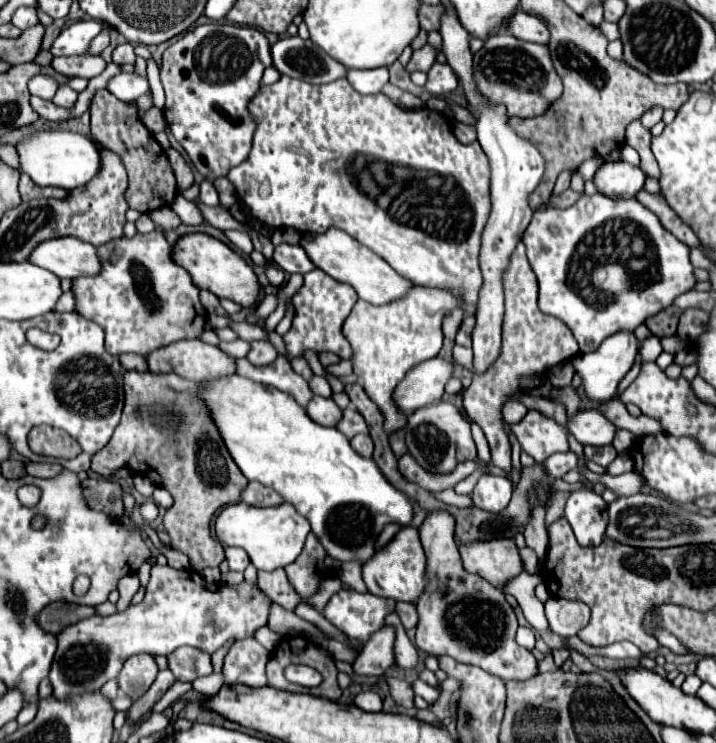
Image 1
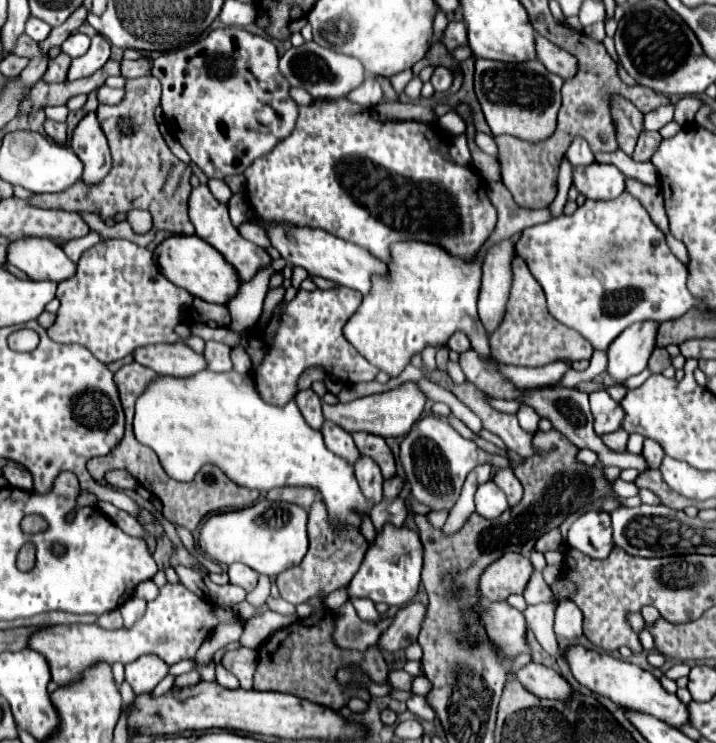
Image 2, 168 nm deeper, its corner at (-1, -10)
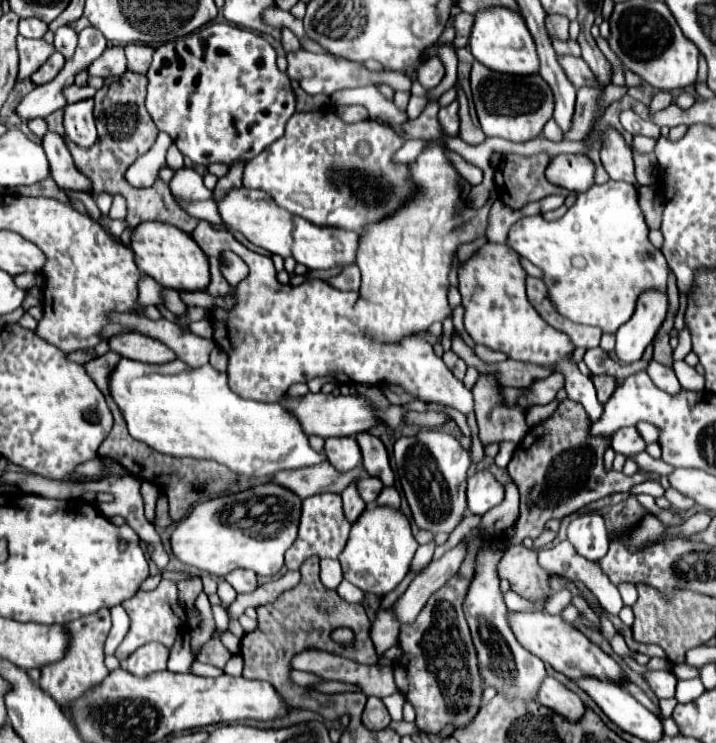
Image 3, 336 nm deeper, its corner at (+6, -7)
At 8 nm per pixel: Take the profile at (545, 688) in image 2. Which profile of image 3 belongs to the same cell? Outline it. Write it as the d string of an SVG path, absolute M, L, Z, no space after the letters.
M555 677L543 679L543 683L537 691L537 701L557 713L563 713L563 717L567 717L569 721L577 721L577 717L581 717L585 711L585 705L579 699L579 695L569 691Z

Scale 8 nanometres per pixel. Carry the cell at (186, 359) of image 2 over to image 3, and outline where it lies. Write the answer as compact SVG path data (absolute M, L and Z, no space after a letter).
M143 333L113 335L113 341L109 341L109 345L115 353L121 353L121 357L149 365L163 365L177 359L177 355L165 343Z

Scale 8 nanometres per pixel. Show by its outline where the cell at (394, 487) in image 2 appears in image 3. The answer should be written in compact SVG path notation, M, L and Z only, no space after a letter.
M363 477L361 479L361 497L365 497L365 501L369 505L377 499L381 489L383 489L383 483L377 477Z

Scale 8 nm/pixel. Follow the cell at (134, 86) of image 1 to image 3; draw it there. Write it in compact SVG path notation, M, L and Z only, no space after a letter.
M71 85L65 89L65 97L69 103L77 103L77 101L85 101L85 99L91 99L93 95L97 93L97 89L85 85L85 87L77 87L77 85Z

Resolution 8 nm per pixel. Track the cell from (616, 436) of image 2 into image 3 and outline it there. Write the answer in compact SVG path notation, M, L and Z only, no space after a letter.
M623 427L611 435L611 447L615 453L621 455L633 455L645 451L645 443L641 441L641 435L637 433L635 427Z

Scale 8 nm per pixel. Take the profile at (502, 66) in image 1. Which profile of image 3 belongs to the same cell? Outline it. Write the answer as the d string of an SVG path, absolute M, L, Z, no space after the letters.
M475 61L471 69L471 91L481 129L487 137L503 137L515 143L525 143L529 139L535 139L541 133L543 125L553 117L551 87L537 73L533 75L497 73Z

